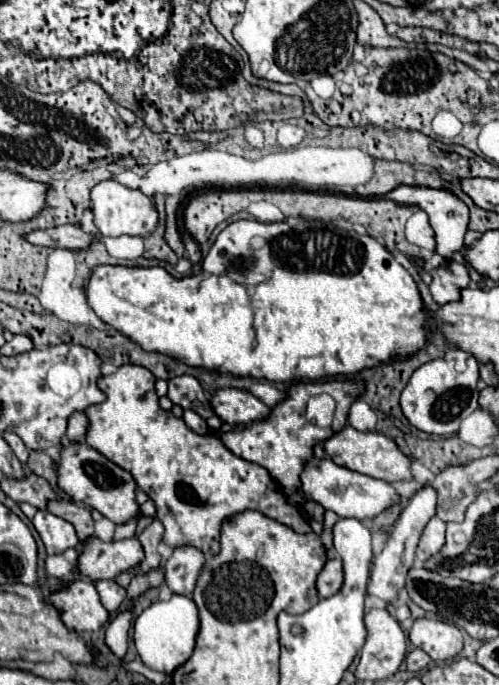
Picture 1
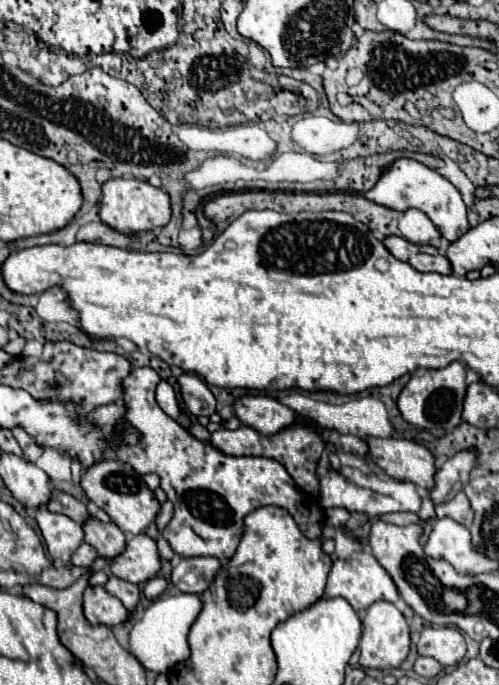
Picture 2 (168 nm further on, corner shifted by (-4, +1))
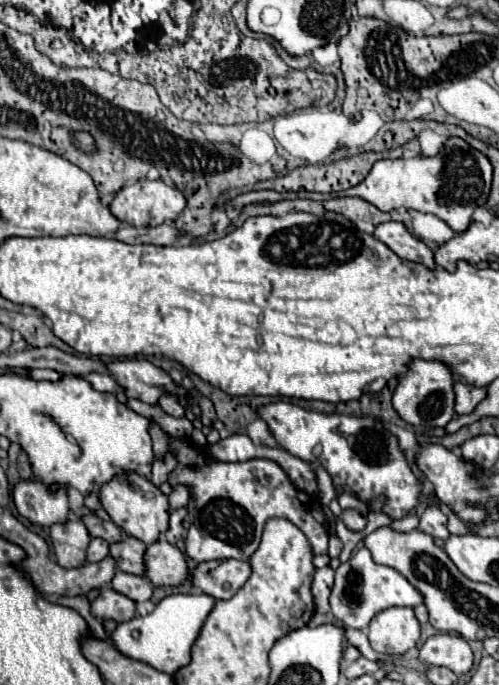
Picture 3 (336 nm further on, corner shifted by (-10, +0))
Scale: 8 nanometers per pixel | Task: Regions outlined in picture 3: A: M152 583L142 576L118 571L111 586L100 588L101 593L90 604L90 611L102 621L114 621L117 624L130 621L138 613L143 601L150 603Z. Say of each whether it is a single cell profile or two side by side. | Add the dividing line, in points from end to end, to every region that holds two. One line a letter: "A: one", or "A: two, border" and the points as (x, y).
A: two, border (111, 585), (117, 591), (130, 598), (137, 606)

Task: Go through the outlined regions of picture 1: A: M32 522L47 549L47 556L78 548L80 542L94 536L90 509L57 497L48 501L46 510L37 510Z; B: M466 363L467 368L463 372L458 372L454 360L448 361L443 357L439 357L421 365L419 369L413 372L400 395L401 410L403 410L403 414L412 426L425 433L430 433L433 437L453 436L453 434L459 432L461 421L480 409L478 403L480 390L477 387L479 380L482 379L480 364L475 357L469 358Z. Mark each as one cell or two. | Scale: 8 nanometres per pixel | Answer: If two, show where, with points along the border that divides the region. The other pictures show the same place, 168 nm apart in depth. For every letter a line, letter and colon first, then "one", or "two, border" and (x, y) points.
A: two, border (45, 510), (64, 518), (73, 527), (80, 541)
B: one

